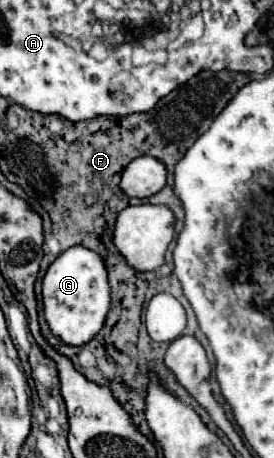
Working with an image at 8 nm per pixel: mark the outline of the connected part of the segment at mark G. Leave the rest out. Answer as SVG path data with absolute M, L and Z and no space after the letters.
M72 246L62 252L44 274L42 300L54 336L70 346L90 342L100 332L110 306L110 284L102 256L86 246Z

